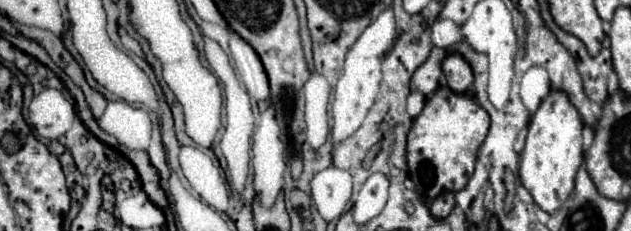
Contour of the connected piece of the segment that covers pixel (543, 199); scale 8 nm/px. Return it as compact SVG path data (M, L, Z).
M554 89L542 101L528 127L526 145L520 155L520 183L528 189L534 203L546 213L556 213L574 189L576 173L584 161L582 129L584 123L568 95Z

